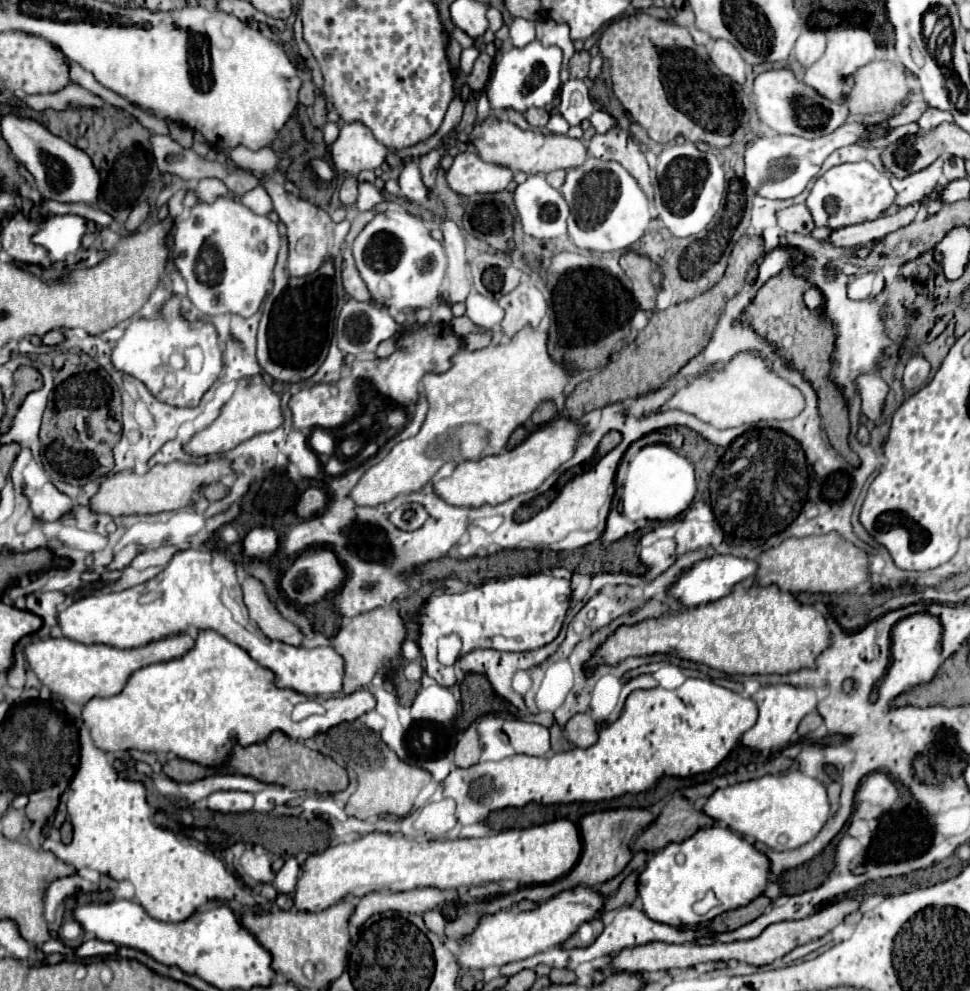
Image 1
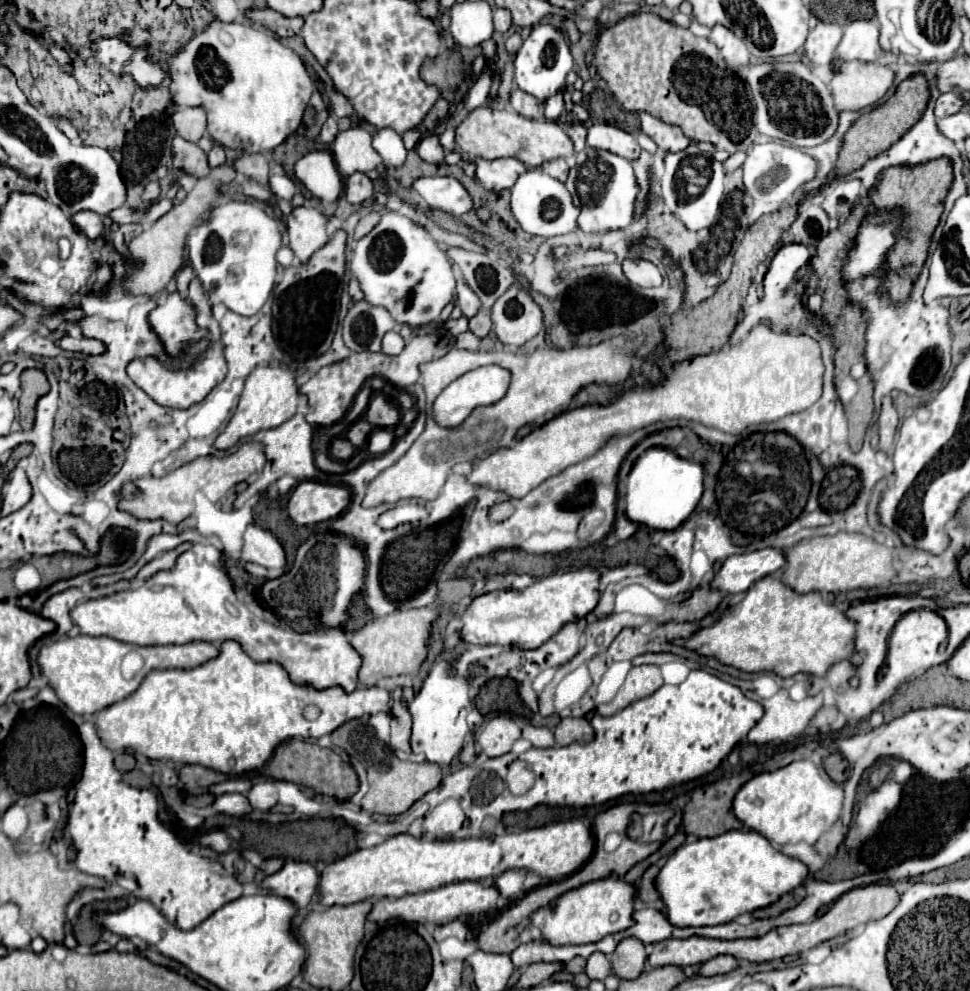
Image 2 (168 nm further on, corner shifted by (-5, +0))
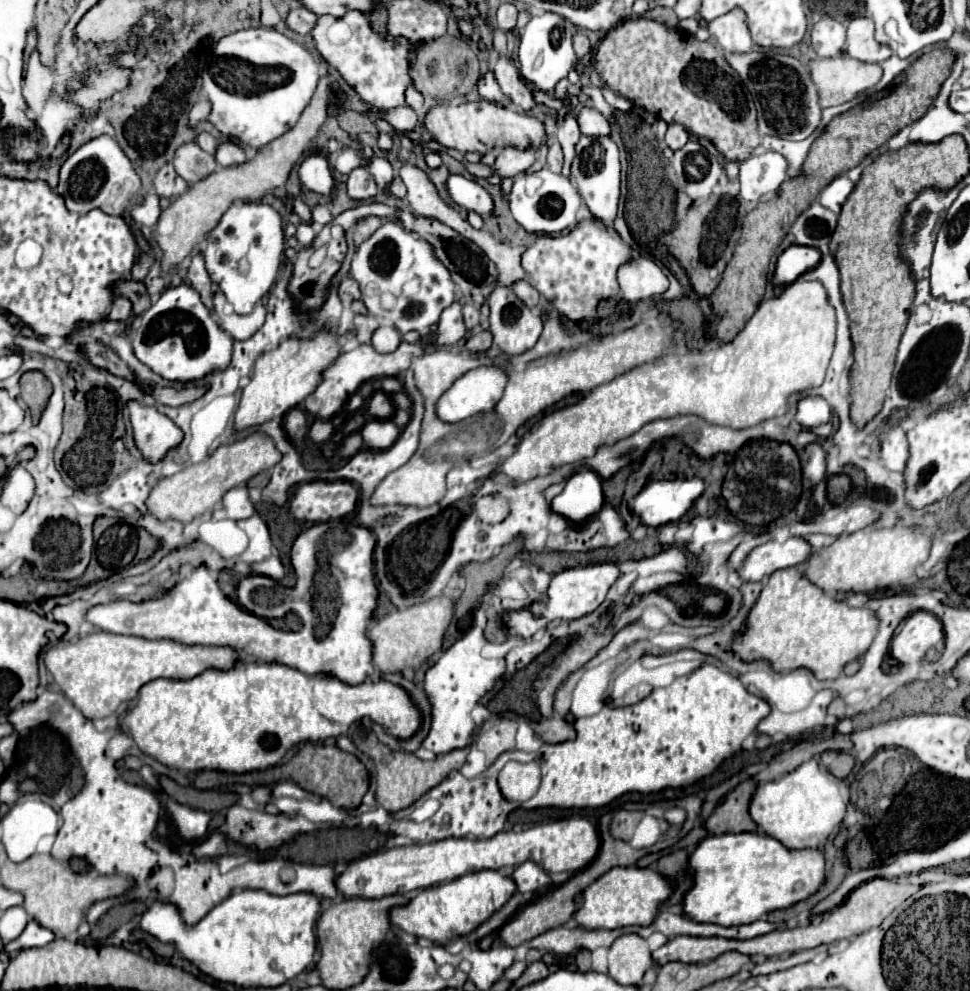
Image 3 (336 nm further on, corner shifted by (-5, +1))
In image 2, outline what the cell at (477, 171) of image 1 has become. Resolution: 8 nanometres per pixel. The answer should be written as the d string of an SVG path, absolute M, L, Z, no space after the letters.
M498 158L498 160L476 160L476 178L488 190L500 192L504 188L512 188L516 178L526 172L526 166L514 158Z

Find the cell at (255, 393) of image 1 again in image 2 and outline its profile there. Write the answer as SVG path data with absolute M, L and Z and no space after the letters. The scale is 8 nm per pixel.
M258 366L250 372L250 376L246 378L236 414L232 416L232 420L228 422L226 430L216 438L216 448L218 450L226 450L232 448L240 438L244 436L254 436L260 430L266 428L276 428L282 422L290 420L296 414L298 408L298 384L296 384L298 374L290 368L280 368L280 366Z

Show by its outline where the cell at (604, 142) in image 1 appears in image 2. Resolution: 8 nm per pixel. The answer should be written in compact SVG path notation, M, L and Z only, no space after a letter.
M596 122L588 128L586 144L592 148L602 148L618 156L624 156L626 160L634 160L640 154L640 146L632 134L606 122Z

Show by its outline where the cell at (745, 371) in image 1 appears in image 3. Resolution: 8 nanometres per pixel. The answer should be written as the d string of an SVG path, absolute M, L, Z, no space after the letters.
M796 279L792 285L786 285L782 297L772 297L760 303L746 327L736 335L734 341L722 343L706 351L688 351L688 353L668 353L662 359L634 367L632 371L616 377L610 383L596 387L590 393L590 399L584 399L576 405L552 411L540 419L528 431L516 451L506 457L490 477L504 473L512 483L526 483L534 477L548 475L560 465L576 463L586 457L592 457L602 445L614 445L620 439L630 437L650 421L670 419L678 415L696 415L706 423L726 425L732 429L746 429L758 425L760 421L780 417L788 411L788 399L794 393L820 387L830 363L830 355L836 339L836 319L834 309L828 305L826 291L818 281Z

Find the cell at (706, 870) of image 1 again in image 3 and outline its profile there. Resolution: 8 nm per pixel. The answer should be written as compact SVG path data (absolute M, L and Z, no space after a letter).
M726 833L726 835L708 835L698 843L694 853L688 859L688 865L694 873L694 883L684 895L684 915L698 923L716 923L722 927L744 925L760 919L762 915L790 907L806 897L810 897L824 883L824 855L818 849L786 849L780 841L762 835L762 833Z

